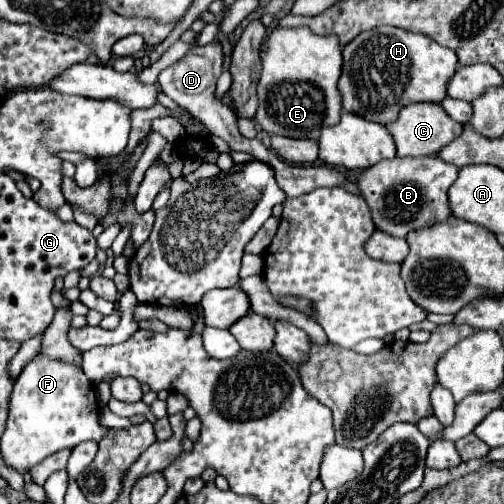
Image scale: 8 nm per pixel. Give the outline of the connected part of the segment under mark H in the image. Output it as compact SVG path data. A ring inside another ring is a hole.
M375 27L343 47L343 75L339 79L343 109L381 125L393 123L405 105L441 103L455 69L457 55L433 39L397 27Z

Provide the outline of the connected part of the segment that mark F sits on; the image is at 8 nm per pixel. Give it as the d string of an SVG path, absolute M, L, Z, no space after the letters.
M37 353L15 379L7 429L1 435L1 453L9 467L25 473L25 469L31 469L61 449L71 449L83 441L101 441L105 429L99 425L95 385L85 377L83 369Z

